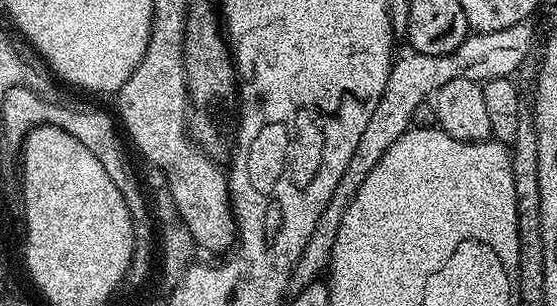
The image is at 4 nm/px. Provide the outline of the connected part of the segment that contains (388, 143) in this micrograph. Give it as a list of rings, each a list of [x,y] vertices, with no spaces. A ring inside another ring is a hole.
[[[529,21],[517,22],[511,28],[500,29],[497,32],[474,32],[467,35],[464,44],[452,53],[444,56],[428,56],[427,53],[406,50],[405,53],[391,63],[388,80],[380,101],[372,112],[372,117],[360,136],[356,152],[352,152],[352,160],[340,180],[336,184],[336,192],[332,192],[332,200],[326,210],[316,220],[316,228],[312,228],[312,236],[308,236],[308,244],[304,244],[304,252],[300,256],[294,275],[290,278],[290,290],[303,290],[309,282],[323,277],[329,267],[332,248],[336,244],[336,232],[344,220],[346,210],[352,204],[360,184],[368,180],[368,172],[380,164],[380,156],[388,150],[413,125],[416,108],[423,105],[428,97],[436,94],[440,87],[451,80],[466,79],[483,83],[494,78],[507,78],[525,62],[534,44],[534,30]],[[427,96],[427,98],[425,98]]]

